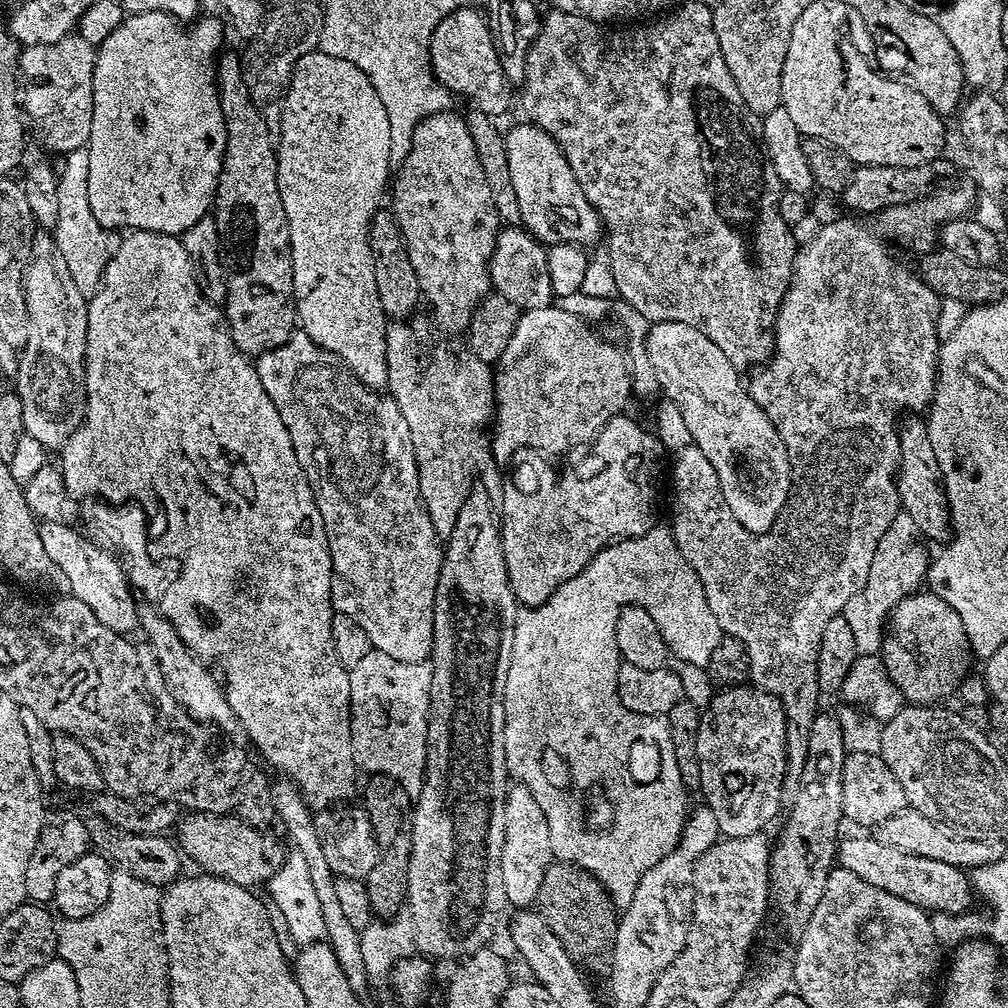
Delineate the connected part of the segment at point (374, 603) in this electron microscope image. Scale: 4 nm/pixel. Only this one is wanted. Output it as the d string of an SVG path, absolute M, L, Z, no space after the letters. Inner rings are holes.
M302 330L293 332L291 338L282 346L255 357L254 363L266 394L270 394L270 402L274 402L278 414L282 414L282 422L290 434L290 442L294 446L298 462L312 487L312 497L316 499L318 514L322 514L332 559L330 594L333 613L341 612L346 614L346 618L354 618L354 622L358 622L358 626L366 630L366 638L370 638L375 651L390 654L390 658L398 658L398 662L425 663L432 655L434 594L444 562L444 548L441 537L436 535L434 522L430 522L430 514L424 509L424 500L420 496L418 482L418 462L414 454L414 438L410 438L410 426L406 426L406 417L402 414L402 410L398 410L398 402L383 391L366 387L333 352L318 346L318 342L311 340Z

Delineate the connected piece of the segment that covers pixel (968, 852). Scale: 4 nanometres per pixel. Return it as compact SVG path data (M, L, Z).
M906 807L894 814L874 832L878 842L902 850L902 854L918 854L918 858L934 858L934 862L946 862L955 868L971 870L978 866L986 866L1006 855L1006 848L1000 840L971 840L956 836L946 826L926 818L926 814L918 814L918 810Z

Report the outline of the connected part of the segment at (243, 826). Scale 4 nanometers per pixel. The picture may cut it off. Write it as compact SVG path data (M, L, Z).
M188 812L185 817L185 820L183 817L175 825L174 833L176 832L177 836L175 836L175 839L178 841L179 851L187 859L189 856L200 867L197 869L201 873L229 880L243 888L255 889L256 884L267 885L268 880L274 878L274 874L282 866L286 855L285 845L283 843L280 845L272 836L263 836L265 833L261 829L255 828L252 824L247 824L245 820L240 820L237 816L219 816L209 812Z

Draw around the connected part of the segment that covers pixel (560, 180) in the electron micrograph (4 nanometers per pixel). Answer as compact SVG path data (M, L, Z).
M523 122L504 136L509 158L510 181L514 184L521 210L519 223L545 245L578 244L589 246L602 236L602 221L596 207L582 194L574 170L566 162L562 150L540 128Z

